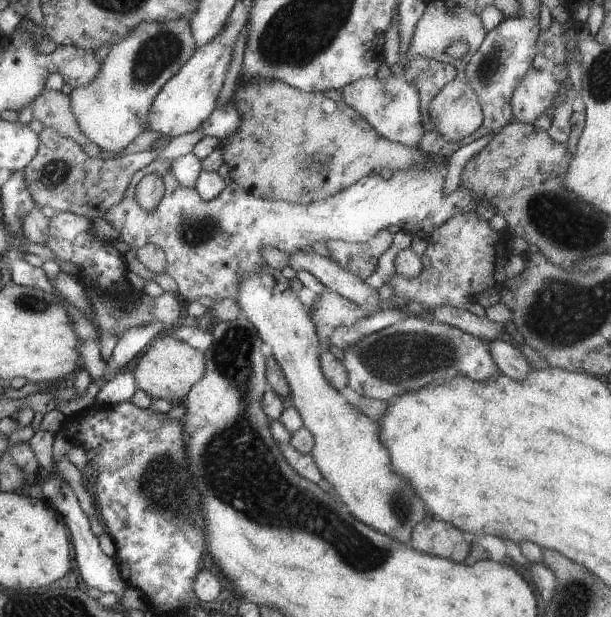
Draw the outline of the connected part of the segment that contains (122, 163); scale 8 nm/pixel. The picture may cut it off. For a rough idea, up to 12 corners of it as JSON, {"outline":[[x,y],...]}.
{"outline":[[51,127],[24,168],[33,199],[104,219],[158,148],[93,158]]}

